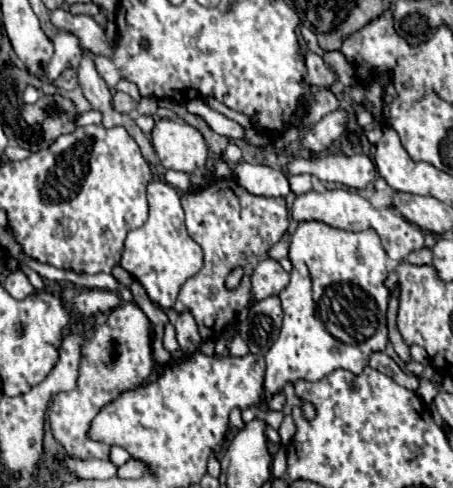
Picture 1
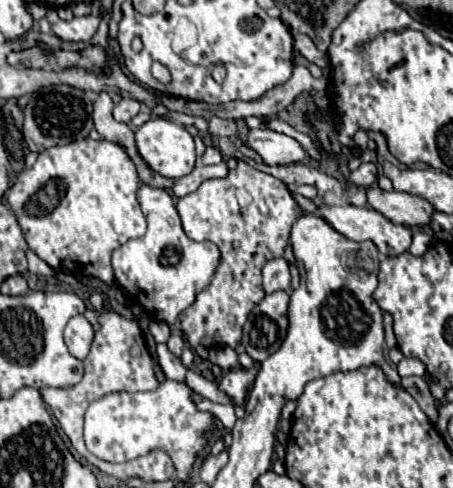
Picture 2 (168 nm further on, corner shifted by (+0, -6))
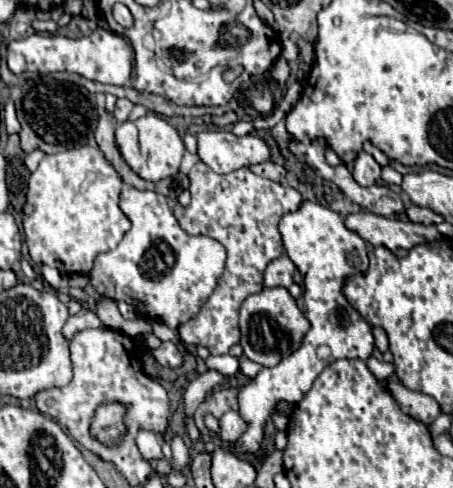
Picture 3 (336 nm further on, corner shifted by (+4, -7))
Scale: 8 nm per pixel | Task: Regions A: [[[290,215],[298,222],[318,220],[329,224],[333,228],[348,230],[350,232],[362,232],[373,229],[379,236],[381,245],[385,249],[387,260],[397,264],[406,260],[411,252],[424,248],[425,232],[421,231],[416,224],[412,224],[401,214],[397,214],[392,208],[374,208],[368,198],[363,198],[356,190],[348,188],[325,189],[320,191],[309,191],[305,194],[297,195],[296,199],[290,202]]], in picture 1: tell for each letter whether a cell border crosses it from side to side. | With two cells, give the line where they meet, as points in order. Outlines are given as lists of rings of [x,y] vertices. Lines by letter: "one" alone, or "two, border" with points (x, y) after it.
A: one

